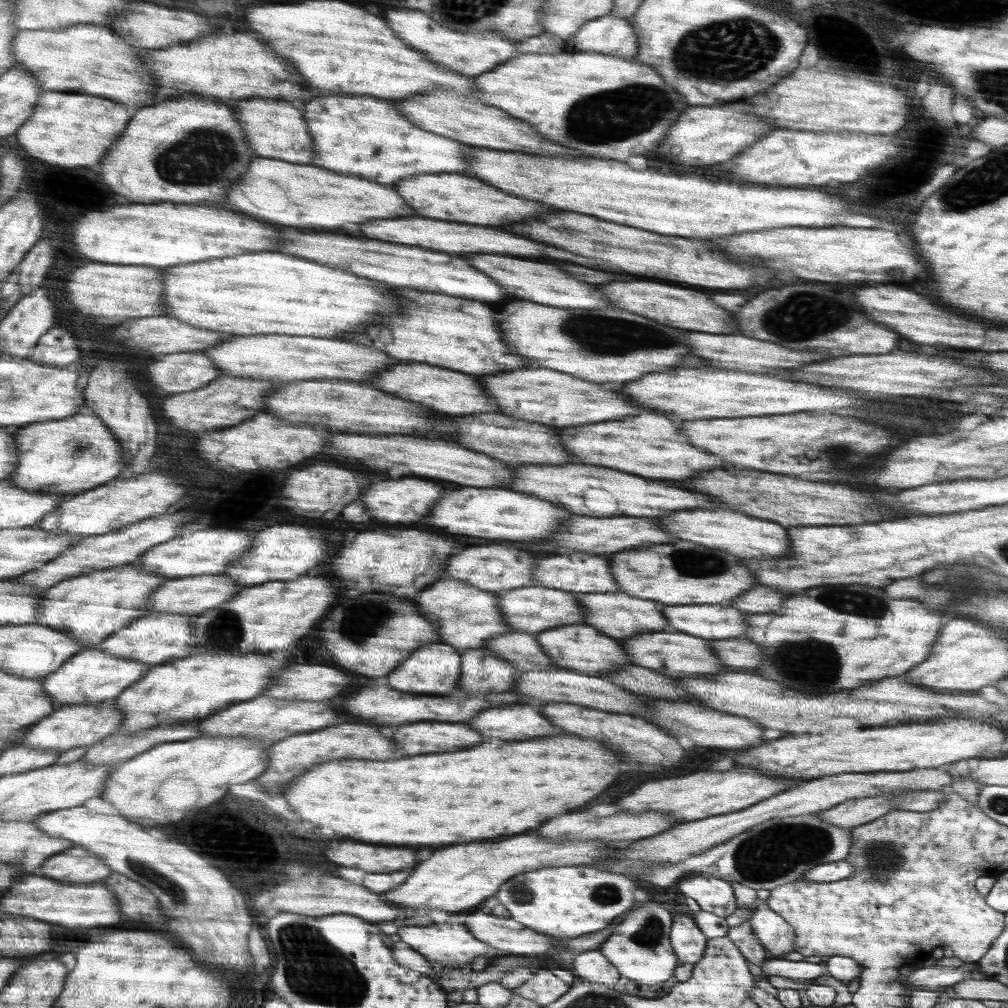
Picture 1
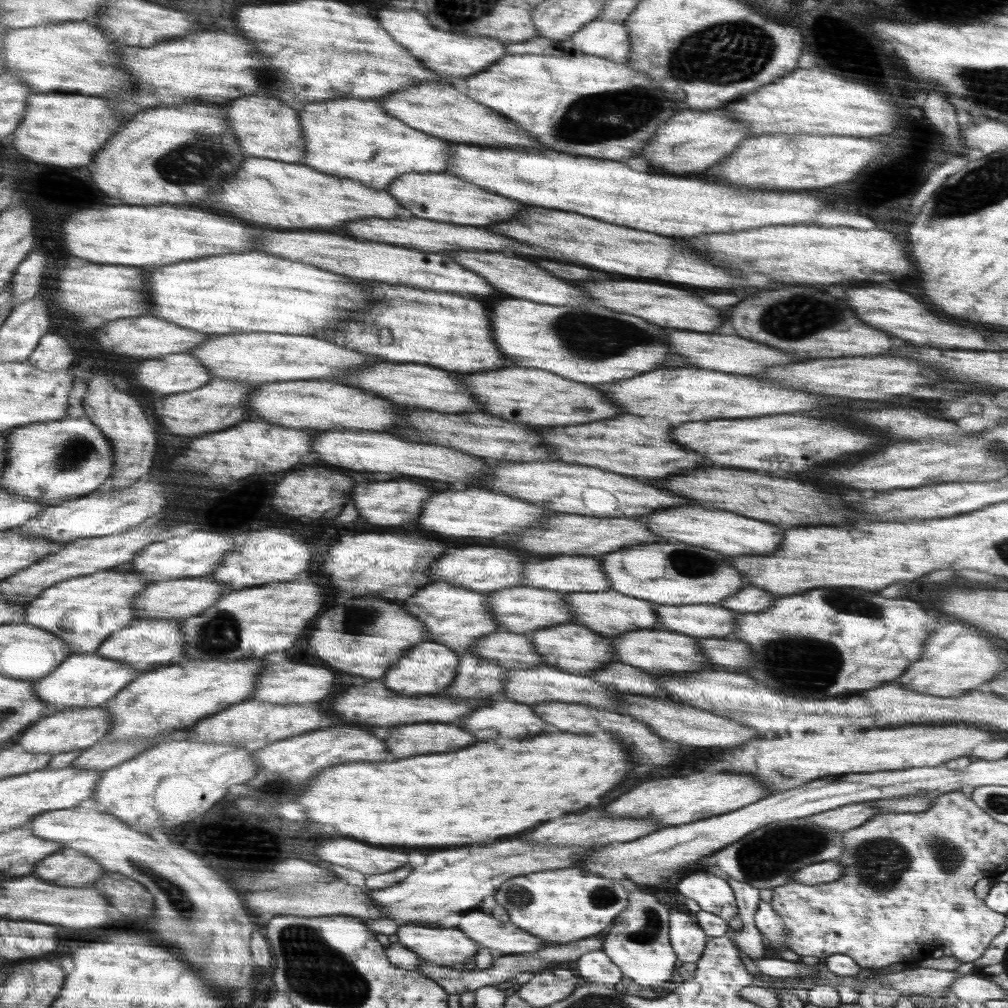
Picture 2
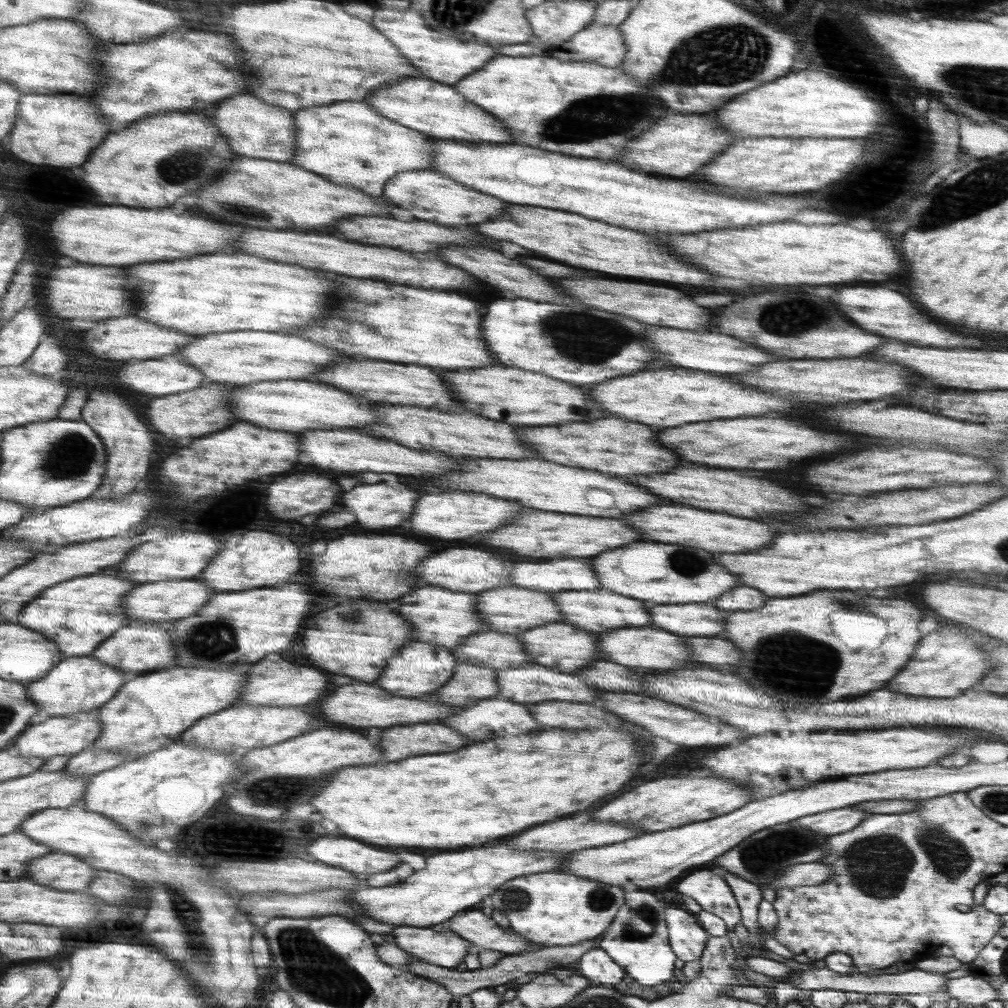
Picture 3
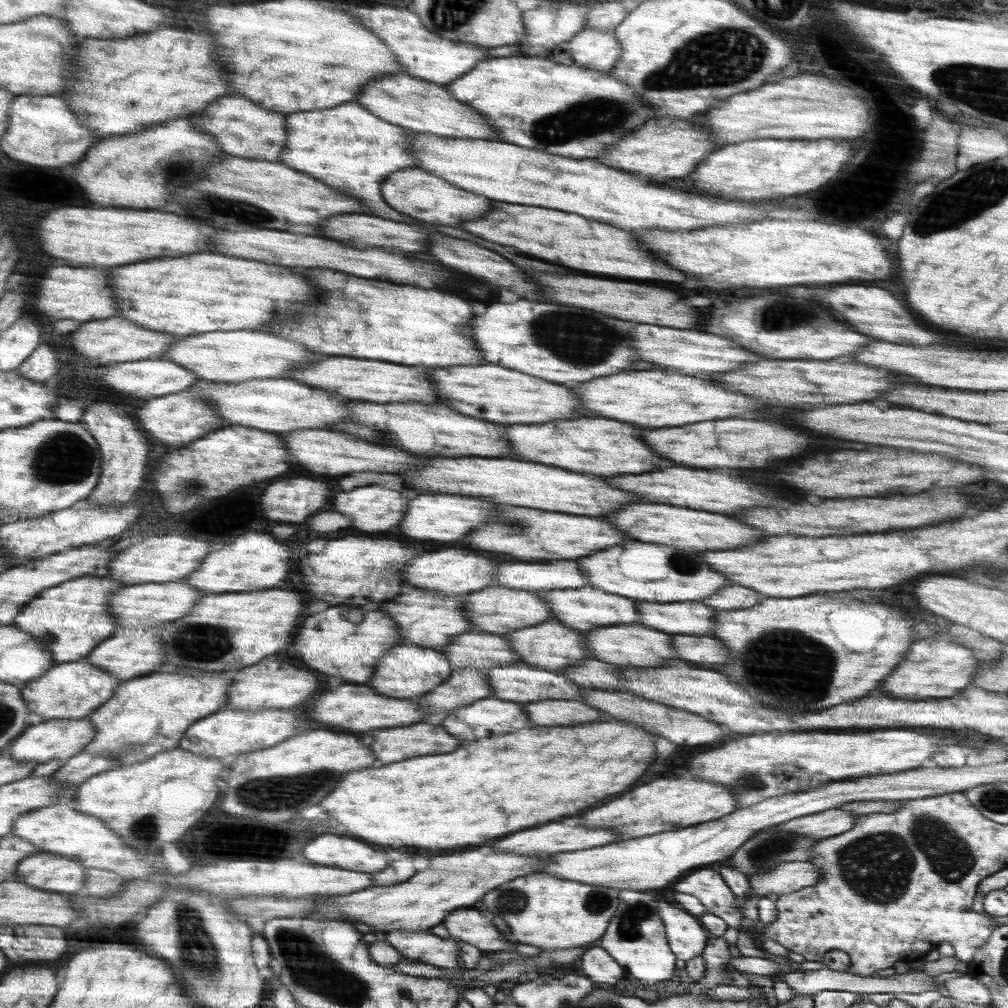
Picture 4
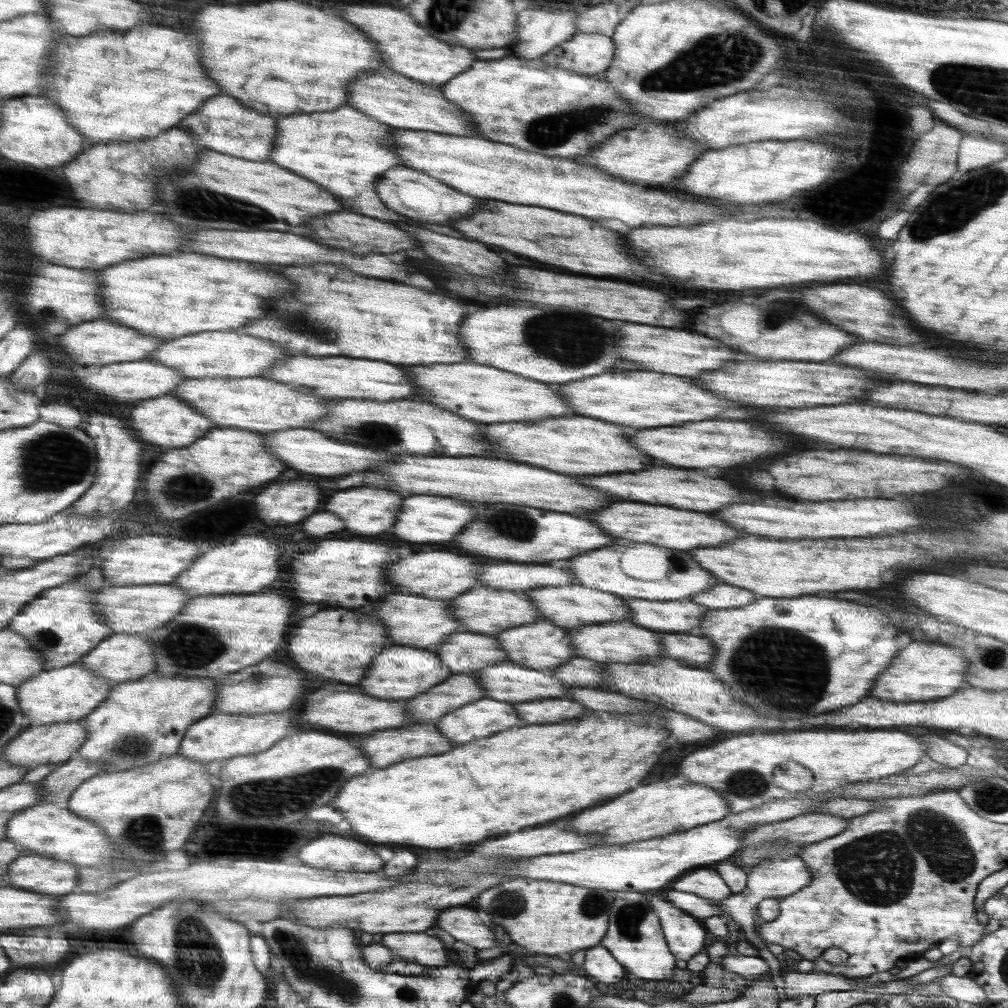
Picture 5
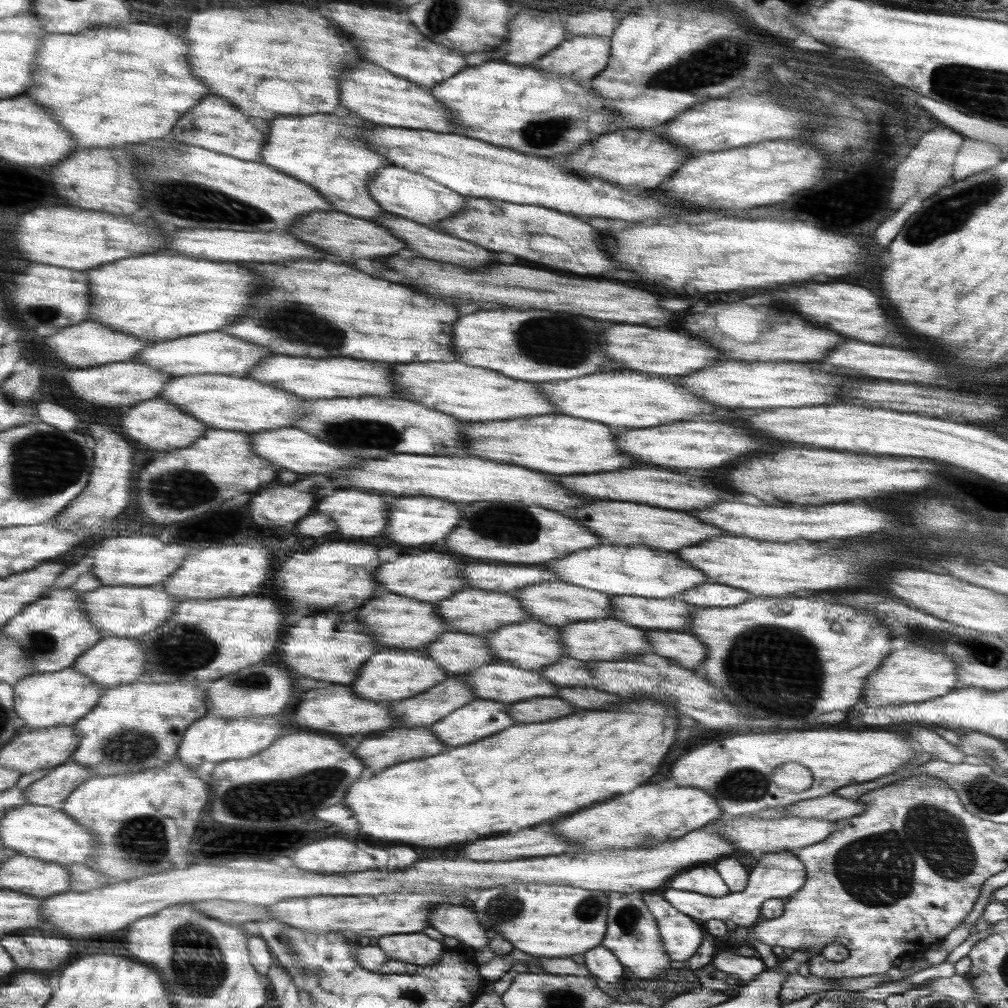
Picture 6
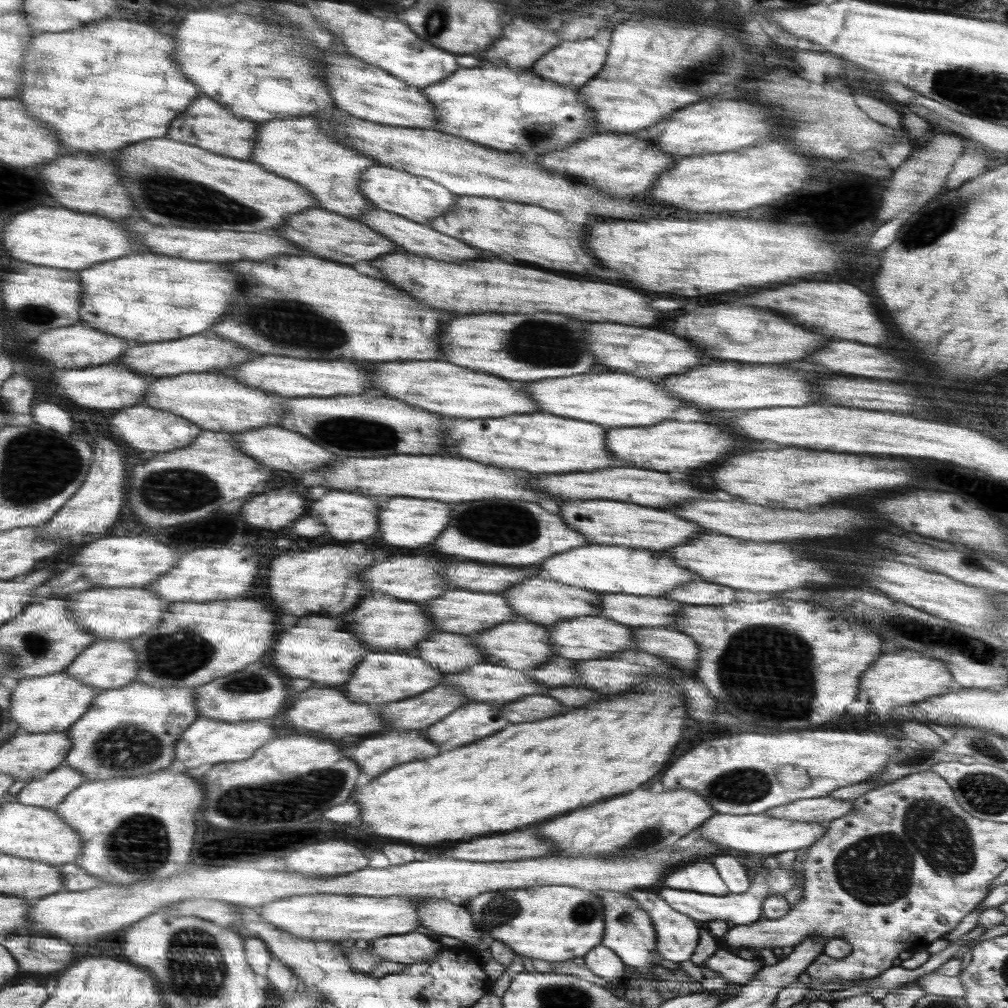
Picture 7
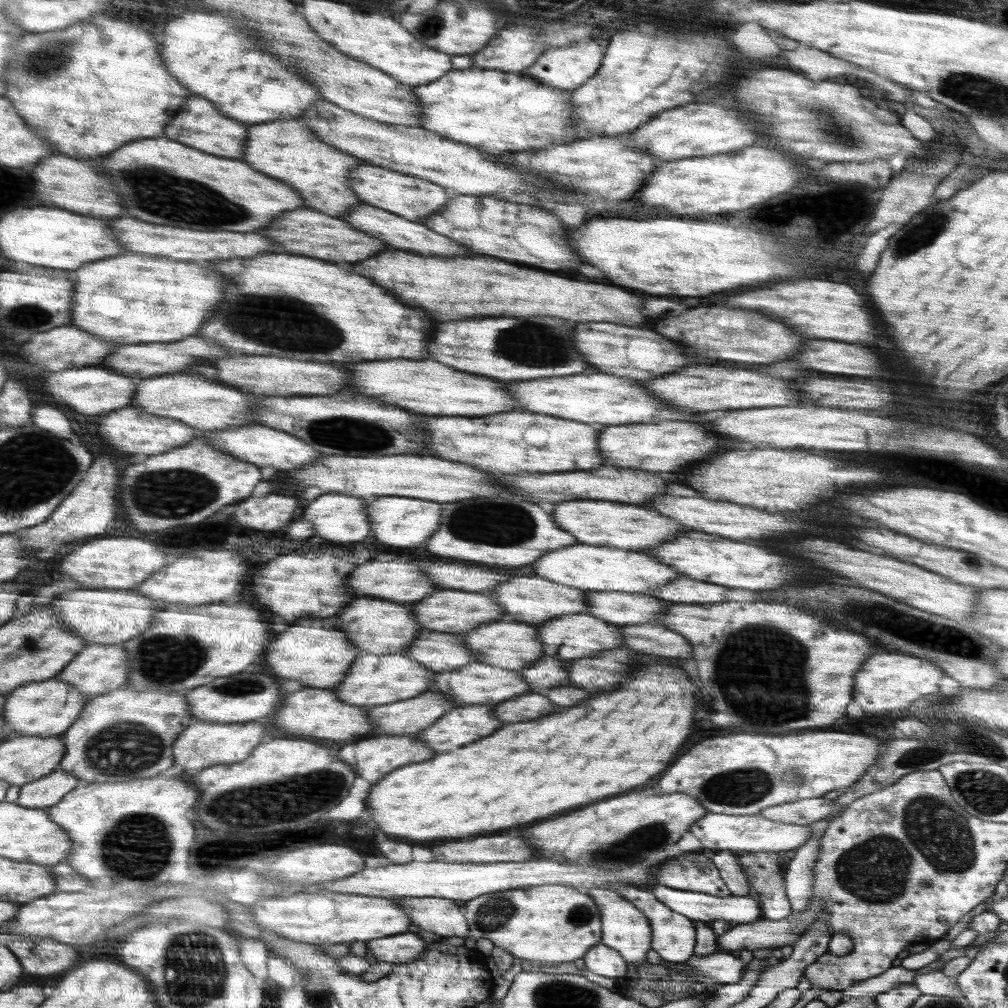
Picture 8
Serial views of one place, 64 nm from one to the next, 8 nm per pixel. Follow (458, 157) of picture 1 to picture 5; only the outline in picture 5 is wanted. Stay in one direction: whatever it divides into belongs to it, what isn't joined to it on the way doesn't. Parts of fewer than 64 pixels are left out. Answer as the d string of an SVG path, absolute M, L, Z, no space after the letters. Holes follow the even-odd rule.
M340 106L338 110L314 112L314 114L294 114L282 118L282 146L278 146L278 154L270 158L296 174L306 174L306 178L314 178L314 182L322 182L326 190L334 190L338 198L346 198L352 212L366 214L372 218L382 218L386 222L400 222L402 216L388 210L376 194L376 176L402 166L402 158L392 150L390 136L396 132L394 126L374 120L372 116L360 112L358 107ZM344 136L350 144L338 144L336 140Z

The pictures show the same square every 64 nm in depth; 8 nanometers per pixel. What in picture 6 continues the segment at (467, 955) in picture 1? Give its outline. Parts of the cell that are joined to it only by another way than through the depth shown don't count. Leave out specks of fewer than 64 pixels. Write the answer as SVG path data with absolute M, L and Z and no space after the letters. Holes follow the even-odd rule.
M390 934L378 940L378 946L386 948L386 954L410 964L438 964L444 946L426 934Z

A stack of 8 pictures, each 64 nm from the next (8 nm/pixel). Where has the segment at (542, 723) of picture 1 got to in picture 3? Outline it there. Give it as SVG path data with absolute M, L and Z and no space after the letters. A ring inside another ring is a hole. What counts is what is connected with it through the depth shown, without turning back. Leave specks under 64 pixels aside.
M502 698L480 700L470 710L454 714L454 718L450 718L450 726L462 730L462 734L470 734L474 740L492 740L506 734L518 736L542 728L548 730L548 726L542 726L532 718L524 704Z

